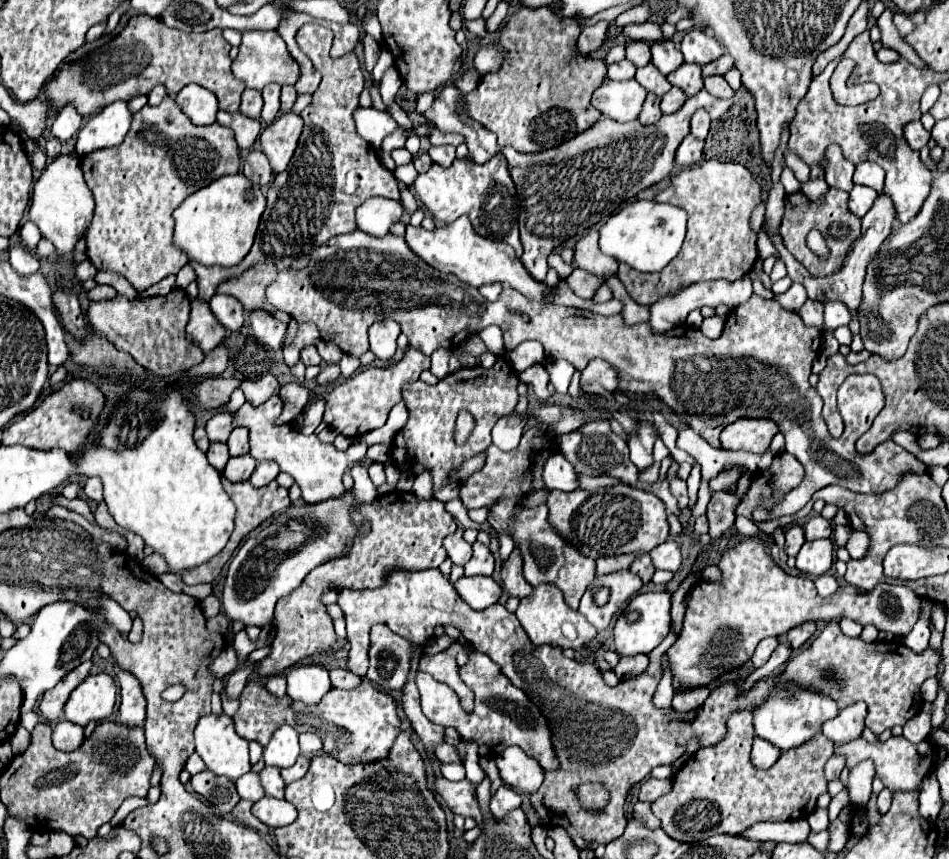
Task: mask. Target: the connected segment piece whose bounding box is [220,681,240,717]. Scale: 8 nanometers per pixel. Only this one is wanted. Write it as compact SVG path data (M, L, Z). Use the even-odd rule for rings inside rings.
M224 681L224 689L222 690L220 696L222 697L222 708L223 711L228 714L228 716L233 717L237 712L240 702L239 700L229 700L226 695L226 683Z

